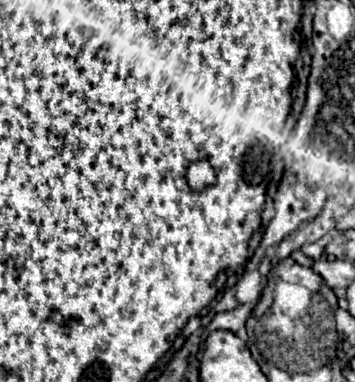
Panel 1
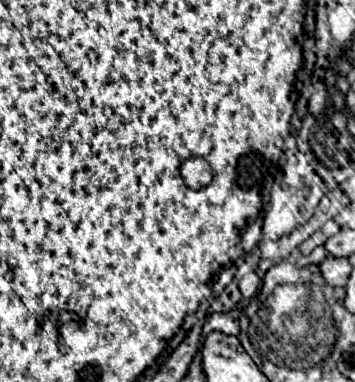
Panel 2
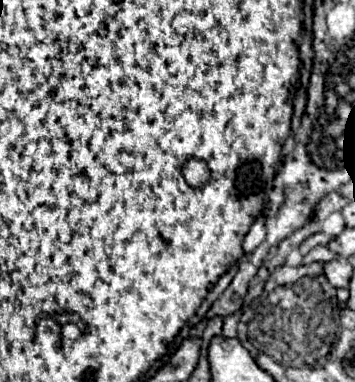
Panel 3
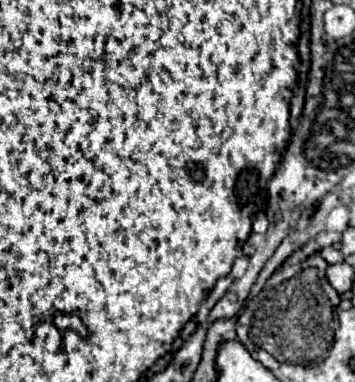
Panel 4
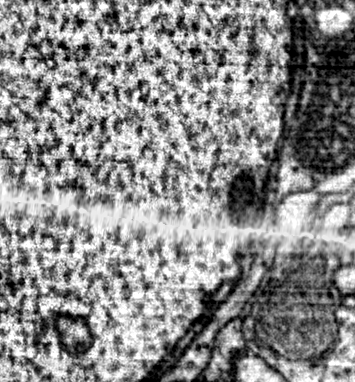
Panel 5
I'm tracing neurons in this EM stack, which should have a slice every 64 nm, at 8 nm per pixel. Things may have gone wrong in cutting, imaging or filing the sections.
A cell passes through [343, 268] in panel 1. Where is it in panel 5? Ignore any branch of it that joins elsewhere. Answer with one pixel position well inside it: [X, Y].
[347, 278]

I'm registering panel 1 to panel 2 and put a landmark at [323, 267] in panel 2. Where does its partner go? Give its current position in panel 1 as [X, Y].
[328, 270]

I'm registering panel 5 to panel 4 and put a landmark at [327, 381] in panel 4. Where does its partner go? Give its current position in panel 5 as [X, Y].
[332, 381]

